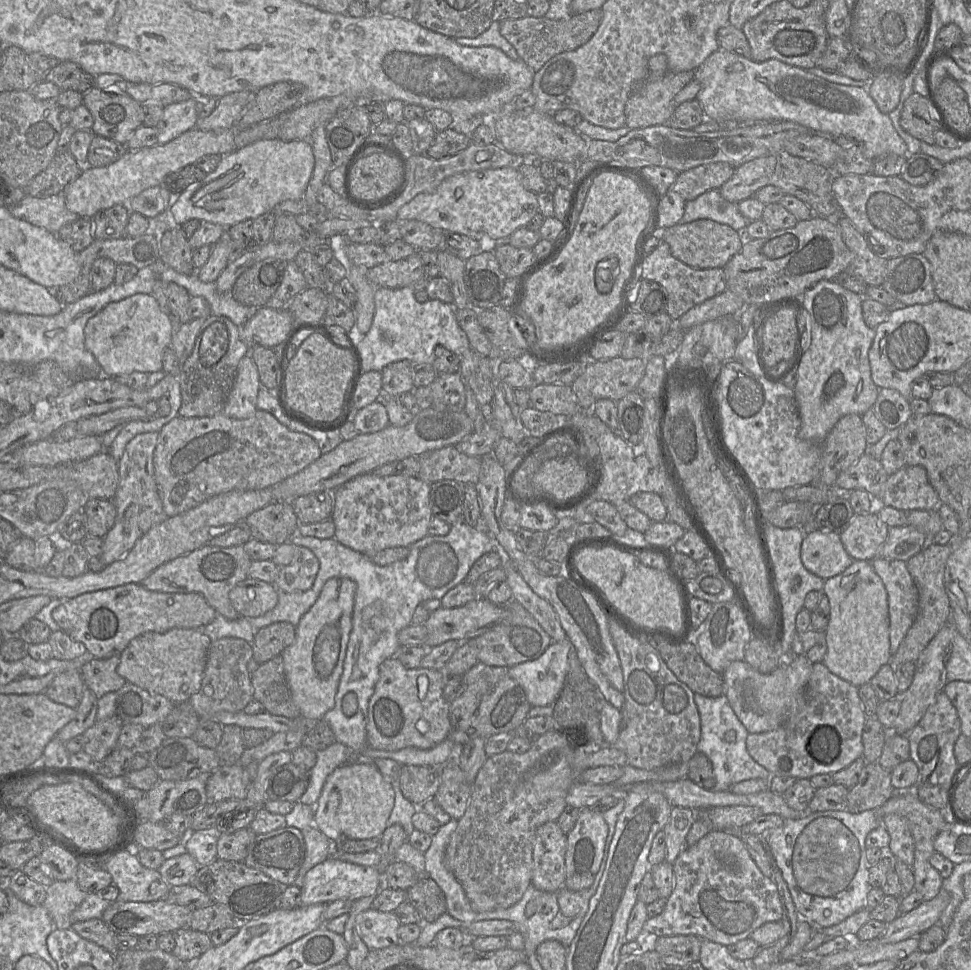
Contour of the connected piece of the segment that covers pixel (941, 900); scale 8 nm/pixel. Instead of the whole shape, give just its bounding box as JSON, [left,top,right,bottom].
[879,889,950,943]

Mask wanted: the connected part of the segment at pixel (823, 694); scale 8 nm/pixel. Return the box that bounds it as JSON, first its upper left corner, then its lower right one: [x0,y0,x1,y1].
[747,662,866,780]

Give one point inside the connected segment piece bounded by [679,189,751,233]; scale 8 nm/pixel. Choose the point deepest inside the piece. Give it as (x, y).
(710, 205)

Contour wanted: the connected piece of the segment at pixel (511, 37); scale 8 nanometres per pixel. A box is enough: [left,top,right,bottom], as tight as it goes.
[500,9,601,72]

